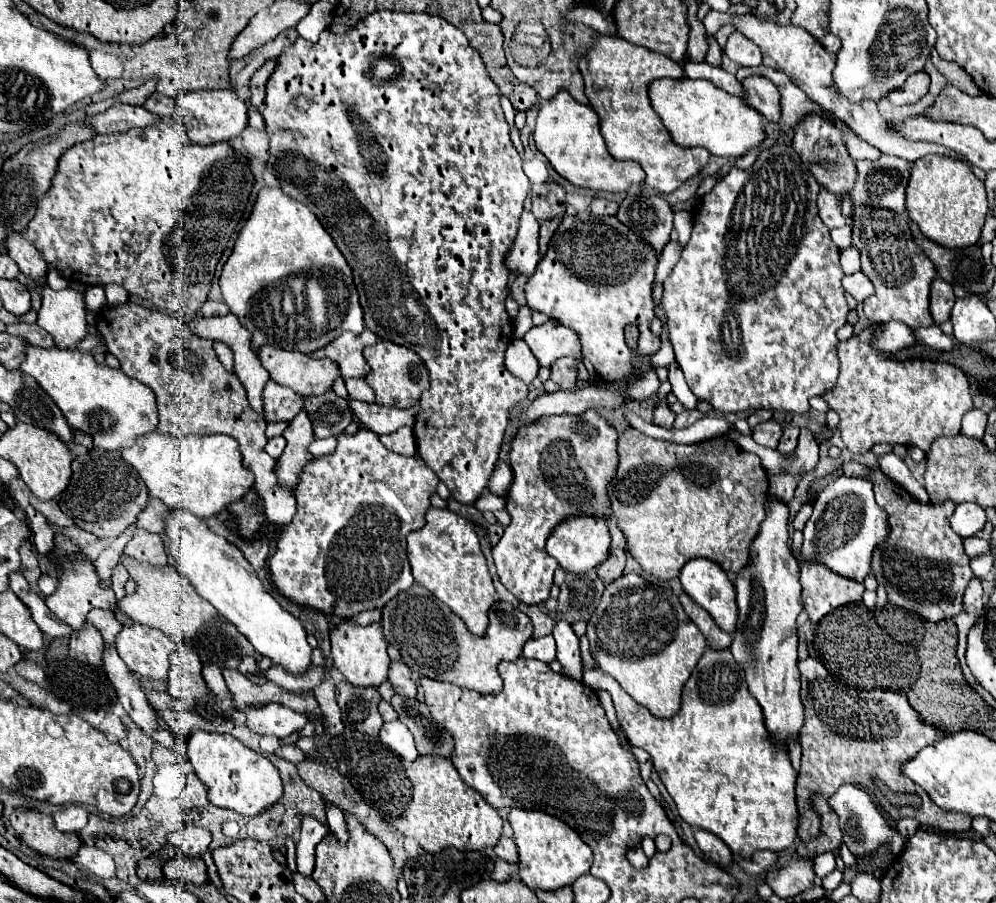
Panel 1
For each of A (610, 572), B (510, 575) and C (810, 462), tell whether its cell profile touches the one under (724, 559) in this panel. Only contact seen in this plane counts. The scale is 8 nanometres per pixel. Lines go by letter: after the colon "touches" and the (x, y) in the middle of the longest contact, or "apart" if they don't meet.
A: touches (620, 530)
B: touches (612, 476)
C: touches (756, 455)

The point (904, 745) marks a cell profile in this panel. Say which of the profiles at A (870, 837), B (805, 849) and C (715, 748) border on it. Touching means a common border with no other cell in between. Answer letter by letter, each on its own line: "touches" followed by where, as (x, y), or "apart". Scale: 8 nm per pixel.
A: touches (848, 783)
B: touches (816, 813)
C: touches (796, 806)

